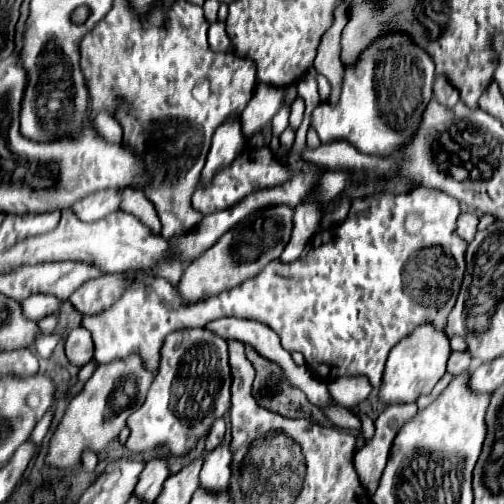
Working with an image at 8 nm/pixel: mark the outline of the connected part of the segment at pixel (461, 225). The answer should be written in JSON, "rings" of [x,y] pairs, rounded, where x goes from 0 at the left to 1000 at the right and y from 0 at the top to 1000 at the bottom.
{"rings":[[[917,421],[909,433],[909,464],[913,472],[921,472],[925,480],[937,480],[940,464],[944,464],[944,448],[948,448],[952,425],[944,421]]]}

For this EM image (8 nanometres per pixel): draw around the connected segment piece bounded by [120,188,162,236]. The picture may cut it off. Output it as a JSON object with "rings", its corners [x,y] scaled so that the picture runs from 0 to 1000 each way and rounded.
{"rings":[[[258,373],[238,377],[238,385],[242,385],[242,417],[250,417],[262,429],[270,429],[302,464],[313,468],[321,448],[317,448],[310,417],[294,401],[294,393],[278,377],[258,377]]]}

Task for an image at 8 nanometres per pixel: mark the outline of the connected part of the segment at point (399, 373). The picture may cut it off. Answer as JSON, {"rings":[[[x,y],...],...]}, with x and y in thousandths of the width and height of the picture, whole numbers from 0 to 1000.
{"rings":[[[841,643],[821,655],[821,663],[810,663],[798,671],[774,698],[758,766],[754,766],[754,790],[766,802],[806,802],[806,798],[825,798],[833,782],[849,782],[865,758],[881,746],[885,738],[885,714],[893,706],[893,671],[885,667],[881,655],[861,651],[857,643]]]}

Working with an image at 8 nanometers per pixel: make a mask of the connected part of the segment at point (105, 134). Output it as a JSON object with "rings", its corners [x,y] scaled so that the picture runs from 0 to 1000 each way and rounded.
{"rings":[[[198,222],[187,238],[187,250],[210,282],[226,282],[226,286],[242,282],[242,250],[238,242],[230,242],[230,234],[222,234],[222,226]]]}

